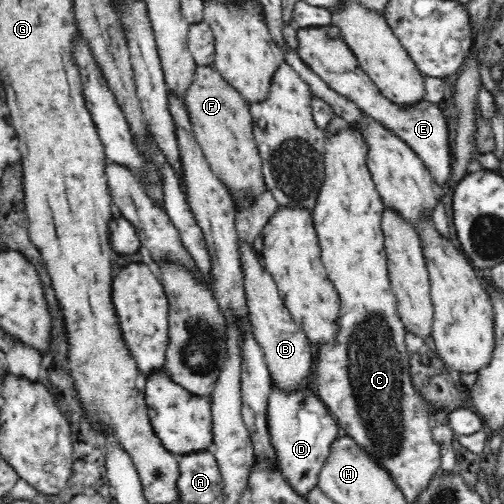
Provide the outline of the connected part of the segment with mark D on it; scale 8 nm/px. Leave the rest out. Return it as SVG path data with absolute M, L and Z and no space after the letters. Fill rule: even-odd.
M272 382L272 392L268 398L268 434L279 462L282 476L300 496L317 486L319 472L331 451L331 444L338 438L338 427L335 417L330 415L329 408L310 388L298 392L285 392Z

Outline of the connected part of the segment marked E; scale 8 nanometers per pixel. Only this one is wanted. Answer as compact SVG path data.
M336 25L314 28L298 28L297 52L300 59L316 73L326 85L334 92L346 97L356 104L368 117L382 123L388 131L400 137L428 167L434 181L441 187L449 180L451 174L450 145L448 123L437 104L426 99L412 104L412 106L399 106L388 100L366 75L352 50L340 35Z

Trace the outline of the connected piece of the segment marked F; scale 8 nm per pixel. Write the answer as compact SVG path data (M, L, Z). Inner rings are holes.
M198 65L195 80L184 92L184 105L187 108L194 136L203 150L211 171L228 189L231 198L251 196L253 200L258 200L267 187L262 174L261 158L254 141L249 104L243 96L220 77L220 72L216 71L214 66Z

